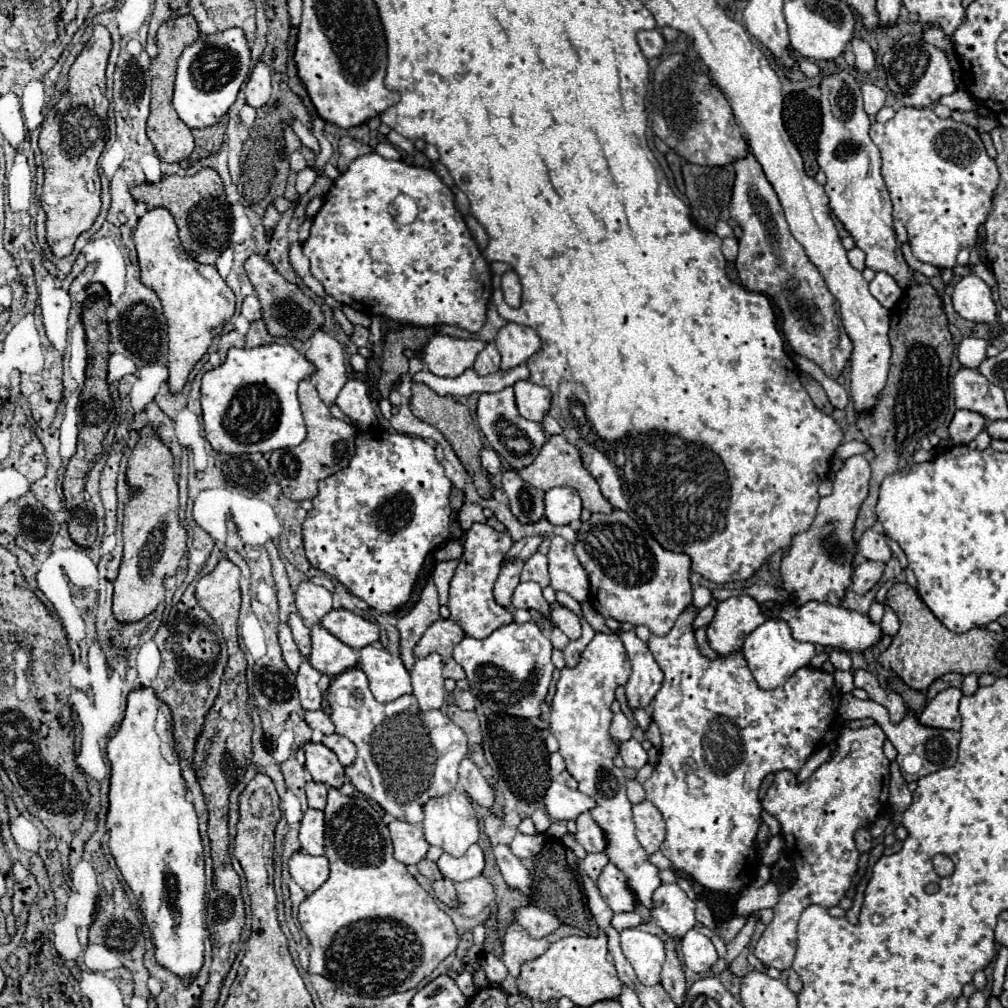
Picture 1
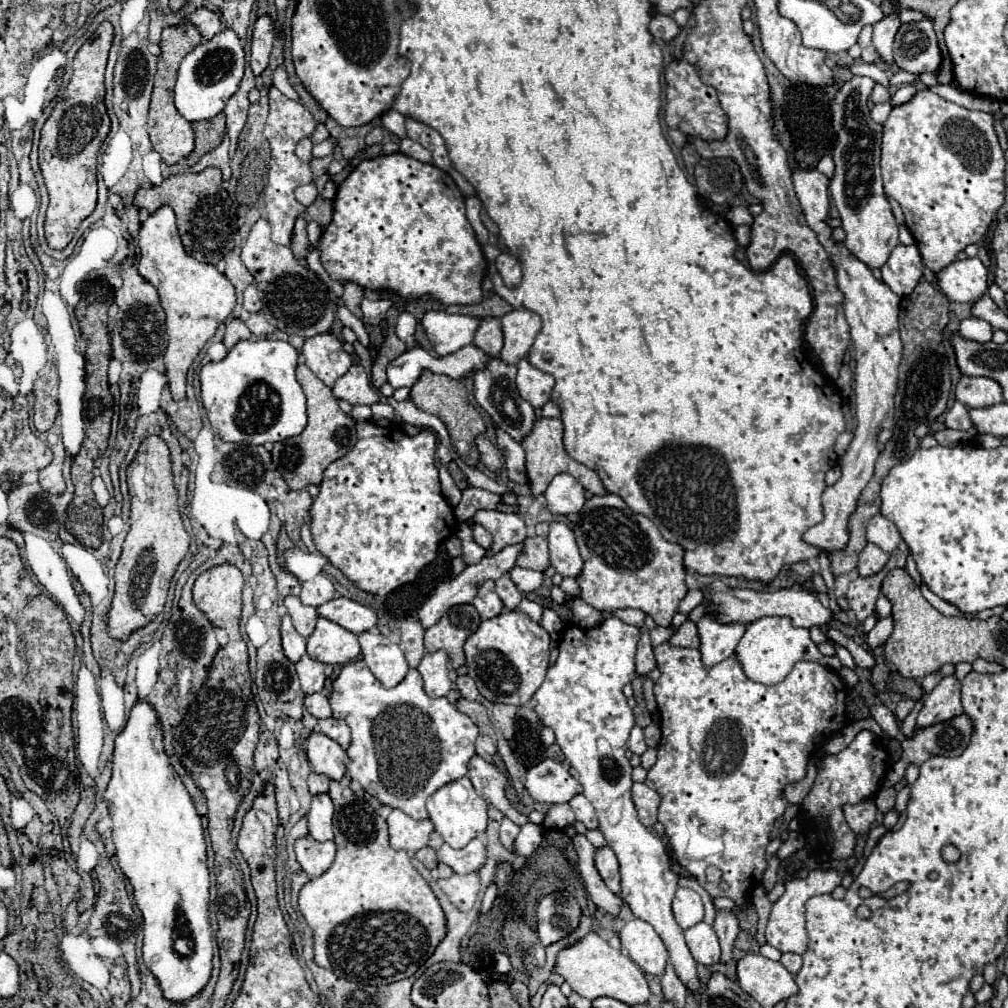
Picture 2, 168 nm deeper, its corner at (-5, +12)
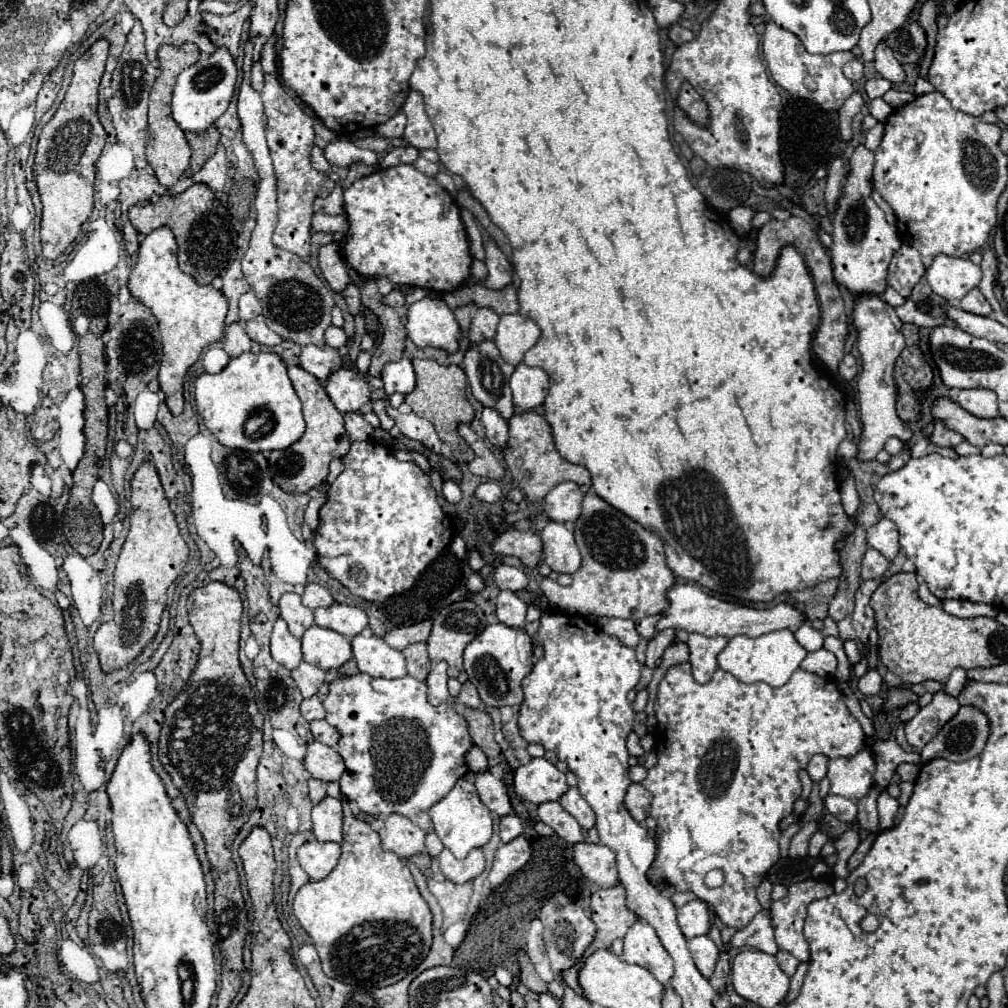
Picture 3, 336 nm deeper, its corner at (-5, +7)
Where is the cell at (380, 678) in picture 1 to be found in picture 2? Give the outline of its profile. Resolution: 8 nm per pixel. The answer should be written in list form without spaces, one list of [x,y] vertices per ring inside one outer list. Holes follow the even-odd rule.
[[[365,631],[359,635],[359,645],[363,661],[385,687],[395,687],[403,681],[409,665],[397,643],[377,631]]]

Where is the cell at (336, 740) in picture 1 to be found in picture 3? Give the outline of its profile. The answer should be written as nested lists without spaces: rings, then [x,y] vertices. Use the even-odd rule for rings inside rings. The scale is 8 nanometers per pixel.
[[[313,720],[311,722],[311,734],[319,742],[323,742],[327,746],[337,746],[339,744],[339,738],[341,738],[339,730],[335,726],[331,726],[327,720]]]

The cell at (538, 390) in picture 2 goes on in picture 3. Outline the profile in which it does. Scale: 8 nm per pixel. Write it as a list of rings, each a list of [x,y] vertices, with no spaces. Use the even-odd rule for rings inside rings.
[[[519,364],[511,376],[513,402],[521,410],[533,410],[543,404],[549,392],[549,376],[541,368]]]

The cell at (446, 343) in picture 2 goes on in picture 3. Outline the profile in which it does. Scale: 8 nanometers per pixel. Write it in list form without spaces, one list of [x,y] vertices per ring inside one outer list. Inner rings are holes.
[[[423,298],[407,308],[407,332],[419,348],[439,348],[447,354],[459,350],[461,328],[443,300]]]

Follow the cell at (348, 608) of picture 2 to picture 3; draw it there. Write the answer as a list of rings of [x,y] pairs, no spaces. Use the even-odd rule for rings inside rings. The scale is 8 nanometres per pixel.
[[[331,604],[327,608],[315,610],[315,624],[321,628],[335,630],[347,638],[353,638],[369,626],[369,618],[361,608],[345,606],[345,604]]]

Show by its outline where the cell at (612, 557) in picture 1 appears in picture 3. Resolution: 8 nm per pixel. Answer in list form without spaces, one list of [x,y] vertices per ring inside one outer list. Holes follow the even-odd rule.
[[[587,492],[583,500],[583,512],[575,522],[575,542],[581,550],[583,564],[573,576],[571,586],[559,586],[551,578],[543,578],[541,590],[549,604],[567,616],[613,616],[613,618],[629,618],[639,620],[649,614],[661,614],[665,608],[669,608],[669,590],[675,584],[675,574],[665,564],[665,552],[663,552],[663,540],[655,534],[645,530],[641,524],[607,504],[603,498],[599,498],[595,492]]]

